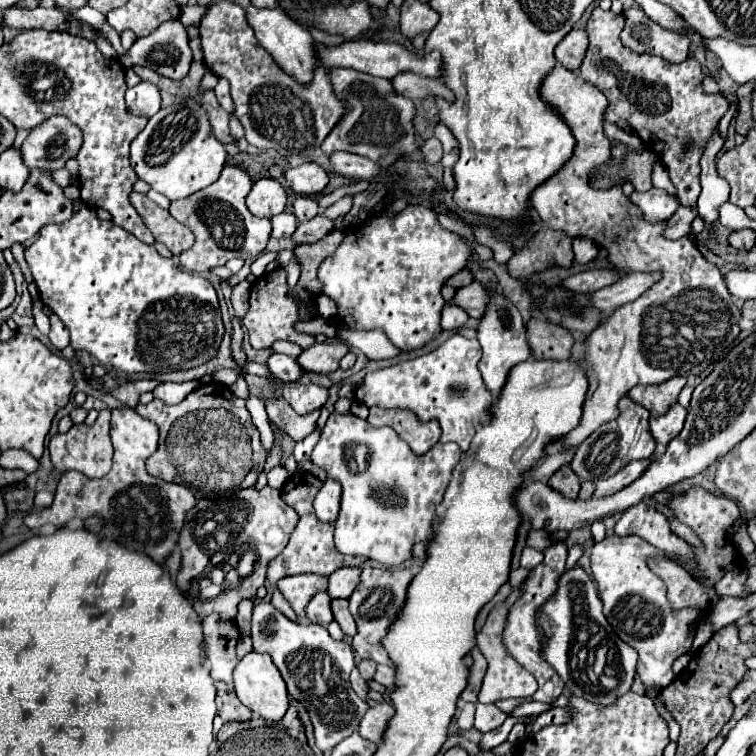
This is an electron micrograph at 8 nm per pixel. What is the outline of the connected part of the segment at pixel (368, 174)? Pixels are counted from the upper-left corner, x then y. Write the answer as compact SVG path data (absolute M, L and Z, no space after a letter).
M334 152L334 154L330 154L328 160L330 160L334 172L338 172L342 176L350 176L354 180L370 180L370 178L376 178L378 174L382 174L380 166L376 166L372 160L358 156L358 154Z

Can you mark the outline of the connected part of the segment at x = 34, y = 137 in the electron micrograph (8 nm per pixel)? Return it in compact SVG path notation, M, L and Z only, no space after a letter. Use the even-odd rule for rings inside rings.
M50 118L42 126L36 126L22 144L22 160L30 170L60 170L74 158L82 144L82 132L68 118Z

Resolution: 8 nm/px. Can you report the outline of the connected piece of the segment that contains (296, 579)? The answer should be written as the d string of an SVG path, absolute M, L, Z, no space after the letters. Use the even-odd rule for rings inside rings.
M300 574L300 576L286 576L278 582L280 592L294 608L298 620L306 620L306 606L314 594L324 592L328 588L328 578L318 574Z

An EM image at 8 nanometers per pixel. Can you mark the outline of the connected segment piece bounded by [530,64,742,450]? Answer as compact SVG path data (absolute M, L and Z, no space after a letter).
M556 64L556 70L548 74L548 78L542 84L542 98L554 106L568 126L572 128L572 134L576 138L576 148L570 158L570 162L552 178L548 178L546 184L538 186L530 198L532 208L540 214L540 218L550 226L558 228L570 238L588 238L596 246L604 248L608 252L608 262L610 268L624 278L626 274L632 272L660 272L660 280L654 282L638 300L624 304L616 308L610 316L606 316L584 340L586 352L582 356L584 364L590 364L592 372L598 376L598 388L596 392L584 402L584 414L580 424L564 434L560 438L560 444L564 450L574 450L590 432L594 432L602 422L610 422L612 418L620 416L618 402L622 396L626 396L636 384L660 384L666 382L674 376L688 376L688 374L700 374L704 372L710 364L722 360L728 350L734 348L736 338L740 334L740 308L732 302L732 296L724 284L724 278L718 270L716 264L708 262L702 252L696 248L696 242L690 236L684 236L682 240L666 240L664 238L664 228L666 222L648 222L638 210L636 204L622 192L620 184L614 184L602 192L594 192L590 184L590 176L594 174L596 168L606 166L612 160L612 142L604 134L604 114L608 110L608 100L606 96L590 86L588 82L582 82L578 72L570 72L564 66Z

